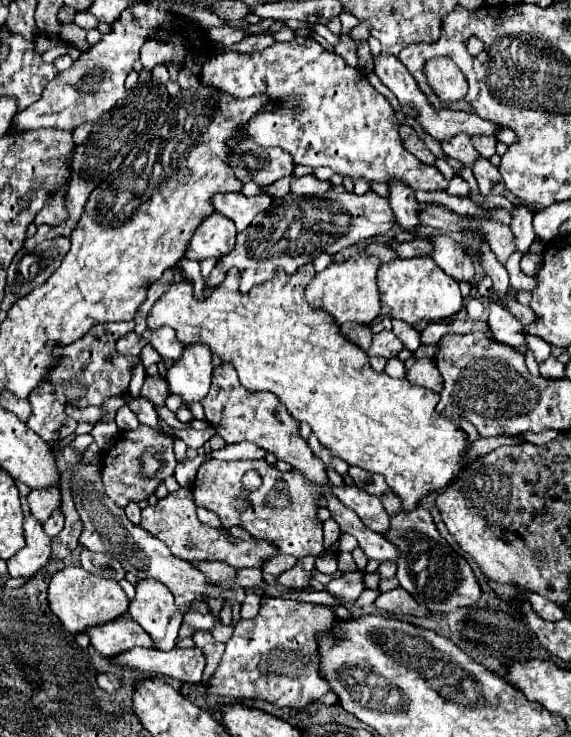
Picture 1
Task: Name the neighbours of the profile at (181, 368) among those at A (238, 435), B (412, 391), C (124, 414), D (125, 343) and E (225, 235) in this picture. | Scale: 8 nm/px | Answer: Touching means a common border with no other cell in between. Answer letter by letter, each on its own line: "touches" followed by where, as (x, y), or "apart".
A: touches (209, 387)
B: touches (203, 344)
C: apart
D: apart
E: apart

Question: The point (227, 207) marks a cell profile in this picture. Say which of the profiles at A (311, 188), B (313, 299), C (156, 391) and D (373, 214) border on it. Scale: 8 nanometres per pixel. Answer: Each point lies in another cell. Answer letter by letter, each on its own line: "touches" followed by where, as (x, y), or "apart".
A: apart
B: apart
C: apart
D: touches (255, 217)

